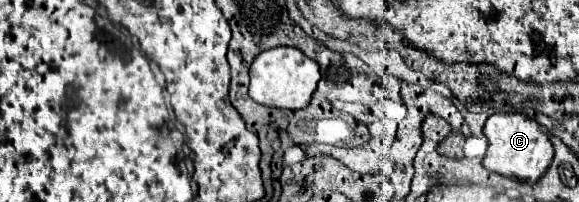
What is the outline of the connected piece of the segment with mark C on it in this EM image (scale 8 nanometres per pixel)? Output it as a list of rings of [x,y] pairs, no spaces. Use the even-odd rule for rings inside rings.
[[[492,114],[484,124],[484,136],[488,138],[488,152],[482,166],[500,176],[508,176],[522,182],[536,182],[548,170],[554,148],[546,134],[538,130],[538,122],[524,114]]]

